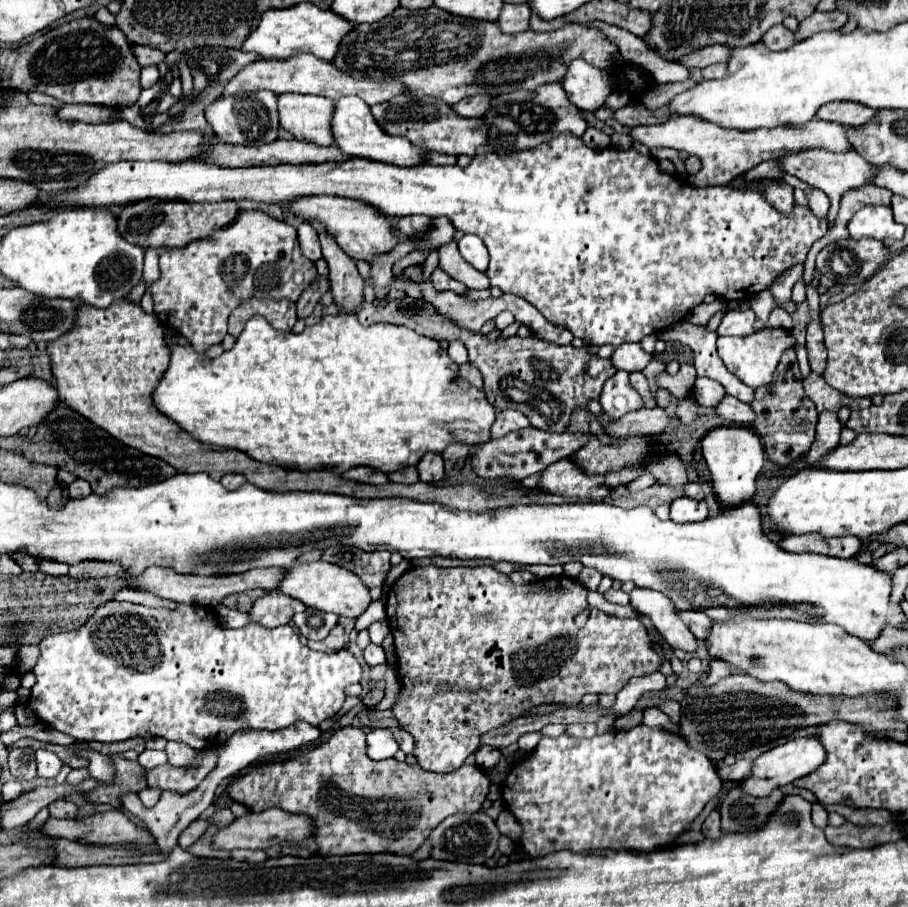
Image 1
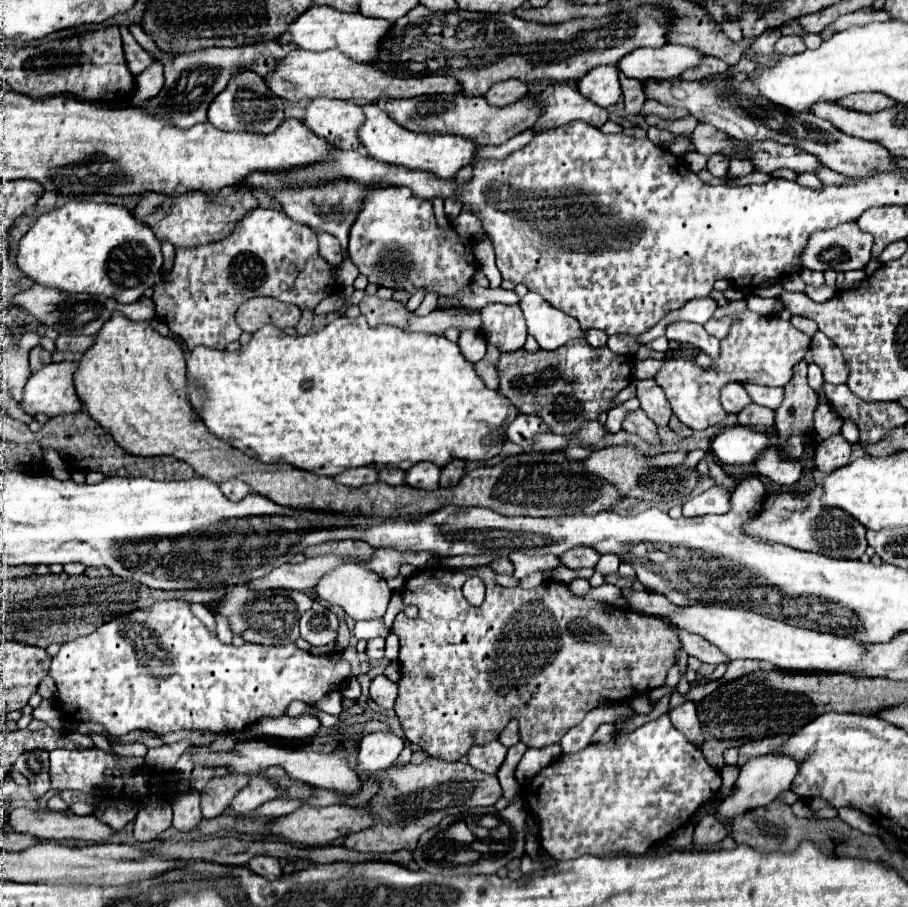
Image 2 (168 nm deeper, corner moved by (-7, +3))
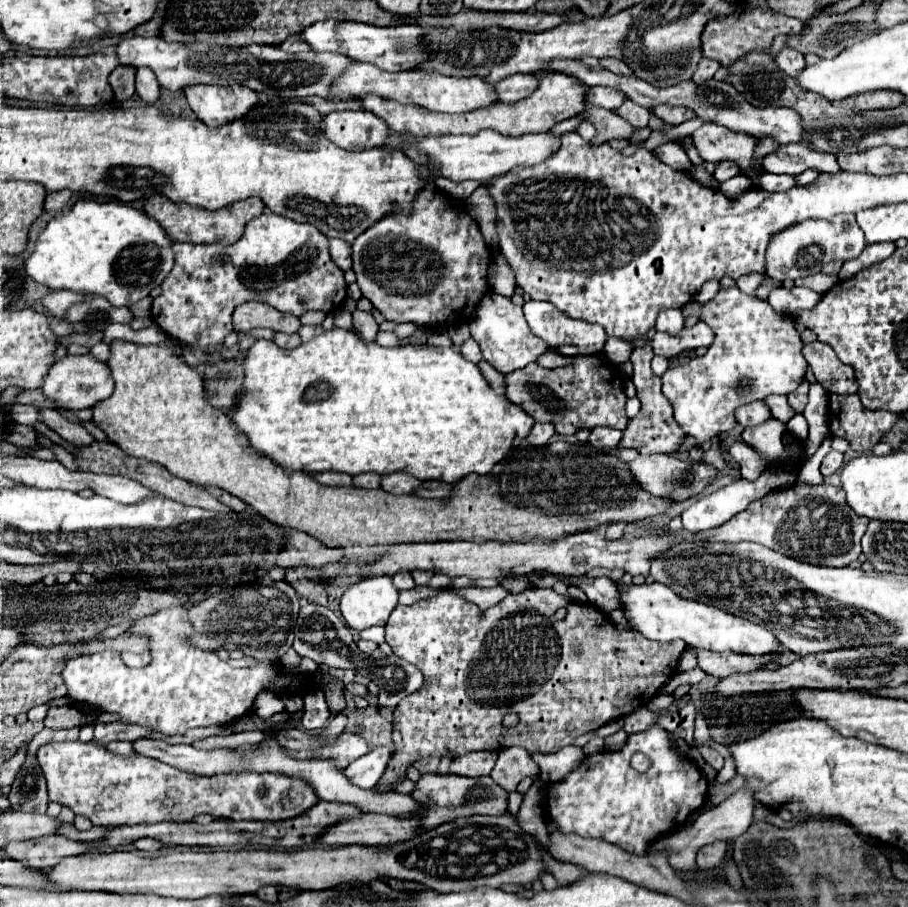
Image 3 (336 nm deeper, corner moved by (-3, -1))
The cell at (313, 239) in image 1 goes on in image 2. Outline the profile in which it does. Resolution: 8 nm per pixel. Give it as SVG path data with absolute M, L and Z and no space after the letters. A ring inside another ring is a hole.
M318 233L318 245L320 245L320 255L322 255L328 263L340 265L340 263L346 259L340 241L338 241L334 235L330 235L330 233Z

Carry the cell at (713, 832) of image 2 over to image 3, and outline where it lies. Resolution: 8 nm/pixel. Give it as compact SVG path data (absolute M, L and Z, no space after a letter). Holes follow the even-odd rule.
M714 841L710 845L704 845L704 849L698 851L696 863L700 869L710 869L720 863L724 853L726 853L726 841Z

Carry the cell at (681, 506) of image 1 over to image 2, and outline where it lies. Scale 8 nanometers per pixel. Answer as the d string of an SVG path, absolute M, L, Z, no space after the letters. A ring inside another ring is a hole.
M710 487L702 495L684 503L684 517L702 517L708 513L722 515L730 509L732 491L724 487Z

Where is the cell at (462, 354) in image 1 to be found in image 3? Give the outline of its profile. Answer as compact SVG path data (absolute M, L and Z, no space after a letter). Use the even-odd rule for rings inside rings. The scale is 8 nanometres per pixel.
M472 337L462 343L460 351L462 351L462 355L464 355L468 361L472 361L472 363L480 363L480 359L482 359L482 353L480 353L480 349L478 349L478 343L476 343Z

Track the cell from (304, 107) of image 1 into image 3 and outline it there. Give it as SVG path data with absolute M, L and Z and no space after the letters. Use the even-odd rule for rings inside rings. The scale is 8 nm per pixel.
M332 111L324 115L324 137L350 151L378 147L388 137L388 127L370 111Z

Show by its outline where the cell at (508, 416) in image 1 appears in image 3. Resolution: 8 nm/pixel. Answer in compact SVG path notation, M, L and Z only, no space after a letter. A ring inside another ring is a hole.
M534 423L530 433L526 435L526 441L530 445L546 445L552 435L554 435L554 425L550 425L550 423Z

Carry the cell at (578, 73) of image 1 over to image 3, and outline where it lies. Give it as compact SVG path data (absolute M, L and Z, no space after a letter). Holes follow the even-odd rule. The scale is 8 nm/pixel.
M596 85L596 87L588 87L586 91L586 103L590 105L596 105L596 107L604 107L604 109L618 109L622 103L624 103L626 95L614 87L602 87L602 85Z

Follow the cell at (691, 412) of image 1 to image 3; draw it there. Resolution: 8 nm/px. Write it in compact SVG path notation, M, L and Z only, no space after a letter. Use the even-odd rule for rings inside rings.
M722 287L718 295L704 305L702 321L716 333L706 355L694 357L690 363L668 369L662 375L662 393L672 403L674 419L686 435L696 439L696 447L730 431L736 425L734 409L738 405L764 399L772 393L792 393L804 379L808 367L794 317L776 313L768 301L744 295L738 287Z

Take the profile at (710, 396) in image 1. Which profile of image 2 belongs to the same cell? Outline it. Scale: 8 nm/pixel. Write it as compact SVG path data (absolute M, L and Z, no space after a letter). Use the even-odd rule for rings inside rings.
M730 383L726 385L726 389L722 389L722 407L728 411L728 413L740 413L746 405L750 405L752 399L750 395L746 393L744 385L740 383Z

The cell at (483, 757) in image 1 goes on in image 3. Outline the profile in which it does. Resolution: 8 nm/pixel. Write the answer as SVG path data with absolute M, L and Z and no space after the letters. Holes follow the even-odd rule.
M472 751L462 757L456 757L450 765L450 773L464 777L482 777L490 775L498 753L496 751Z

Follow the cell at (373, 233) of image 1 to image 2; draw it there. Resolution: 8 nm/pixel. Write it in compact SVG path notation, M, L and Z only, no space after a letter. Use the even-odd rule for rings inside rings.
M378 187L368 193L362 211L350 231L348 255L352 263L360 269L360 273L368 279L368 283L376 283L378 287L404 289L410 297L418 291L434 291L440 297L450 297L470 285L472 275L476 273L476 257L474 257L474 241L458 235L454 229L442 231L434 217L432 201L420 199L408 187ZM388 253L394 253L394 269L380 267L380 259Z

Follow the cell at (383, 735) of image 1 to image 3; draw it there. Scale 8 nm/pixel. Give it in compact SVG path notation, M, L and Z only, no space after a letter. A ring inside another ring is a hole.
M376 745L372 747L362 759L356 759L352 761L344 771L346 771L346 777L362 787L362 789L374 789L376 783L380 781L382 773L386 771L388 763L390 763L390 757L392 757L392 751L384 745Z

